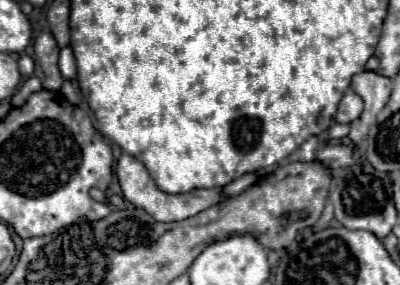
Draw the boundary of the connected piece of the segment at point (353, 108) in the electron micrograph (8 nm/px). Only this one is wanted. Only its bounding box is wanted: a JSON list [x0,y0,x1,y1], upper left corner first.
[334,90,364,124]

